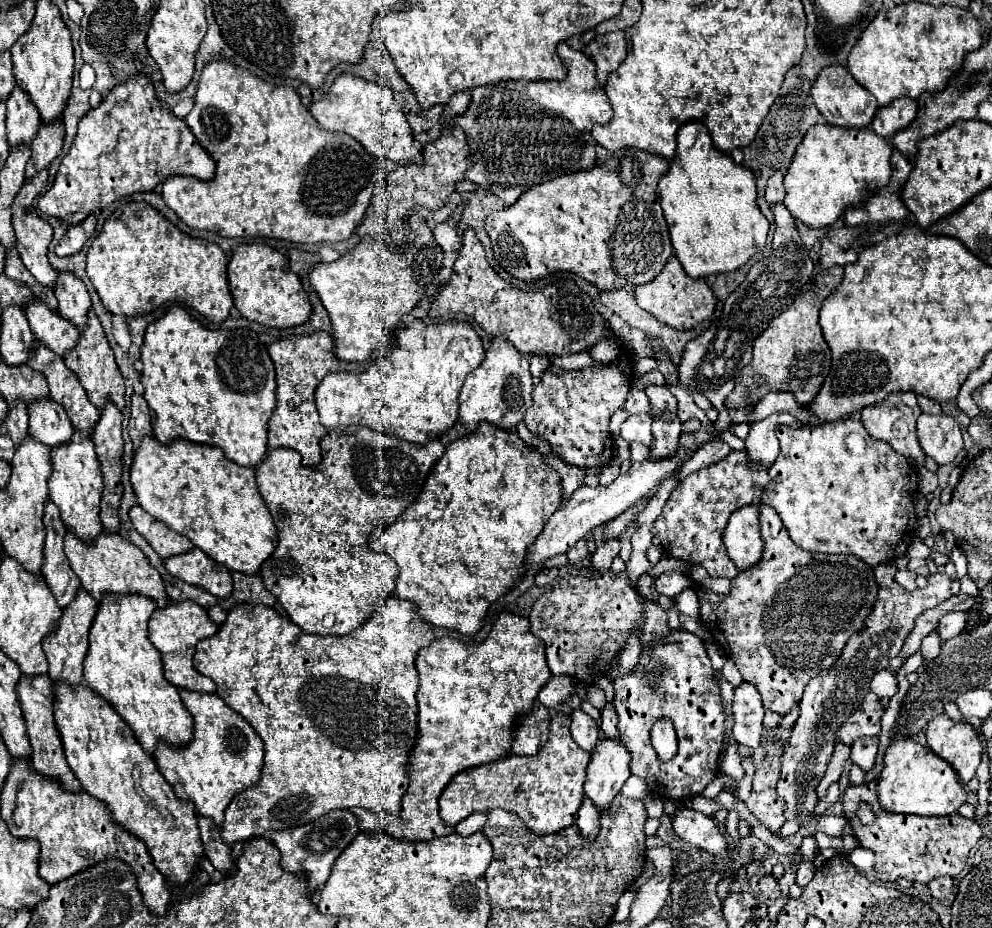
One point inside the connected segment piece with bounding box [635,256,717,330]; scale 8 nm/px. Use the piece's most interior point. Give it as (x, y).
(673, 298)

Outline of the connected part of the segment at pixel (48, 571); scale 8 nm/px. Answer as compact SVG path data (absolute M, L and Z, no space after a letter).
M51 500L45 504L45 564L43 564L43 578L47 580L49 590L53 592L57 606L67 608L79 590L79 578L71 570L67 556L63 552L63 538L65 526L59 518L59 510Z

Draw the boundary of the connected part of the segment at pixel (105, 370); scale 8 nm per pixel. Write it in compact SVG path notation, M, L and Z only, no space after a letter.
M89 312L89 322L87 322L87 332L83 332L83 336L79 338L79 344L75 346L75 352L69 352L65 356L65 364L69 370L75 372L79 384L87 390L89 400L95 404L97 410L103 410L107 402L113 402L119 410L125 408L125 384L123 384L123 376L115 364L115 356L113 350L105 338L103 326L99 322L99 318L95 316L95 312Z

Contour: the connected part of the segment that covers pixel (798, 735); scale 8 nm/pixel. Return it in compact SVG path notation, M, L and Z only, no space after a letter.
M886 562L875 568L873 574L879 584L875 606L867 616L865 626L859 632L855 632L855 636L849 638L835 664L809 680L803 698L799 702L801 716L793 726L791 748L787 748L787 756L783 756L783 776L779 778L779 796L787 800L793 818L797 818L801 826L817 826L827 836L839 838L845 826L845 818L843 816L819 818L811 816L809 812L817 806L815 788L821 782L827 764L831 760L831 754L835 750L835 728L839 728L839 720L843 720L843 716L847 716L847 712L851 712L851 708L855 708L855 704L863 700L863 696L869 692L869 682L875 676L875 672L887 668L889 660L901 652L905 638L913 630L915 618L921 612L951 598L951 580L947 578L947 574L931 574L927 580L927 588L923 590L917 588L909 592L893 580L897 571L894 562Z

